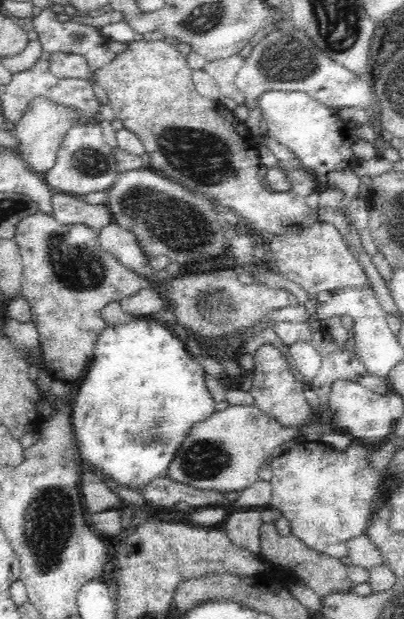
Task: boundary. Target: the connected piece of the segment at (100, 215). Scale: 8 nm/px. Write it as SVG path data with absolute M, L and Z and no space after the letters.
M52 191L52 211L56 221L62 225L88 225L98 231L114 221L106 203L88 205L84 203L84 197L68 195L68 193Z

